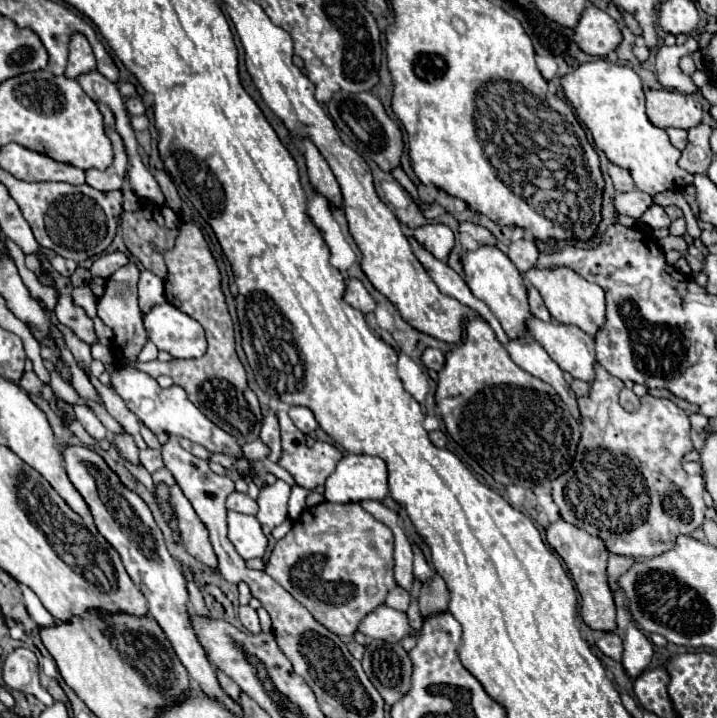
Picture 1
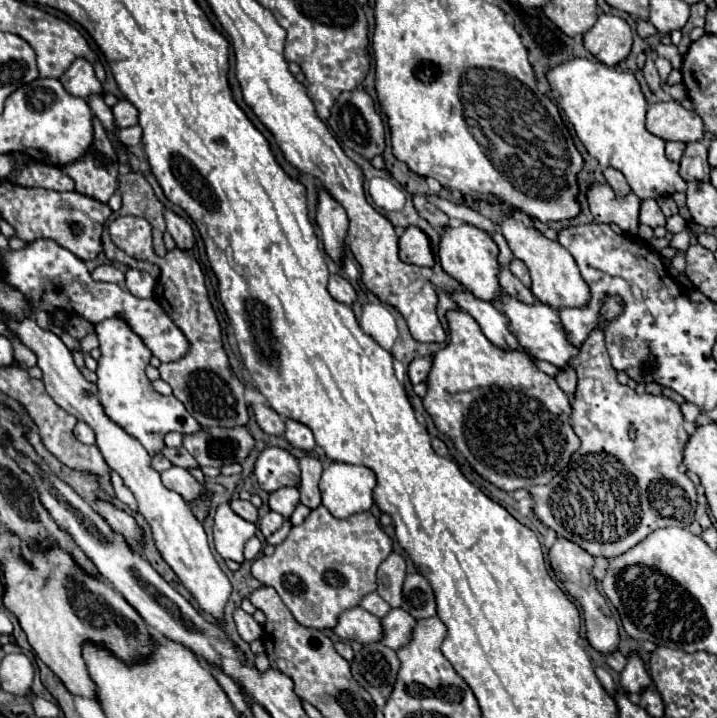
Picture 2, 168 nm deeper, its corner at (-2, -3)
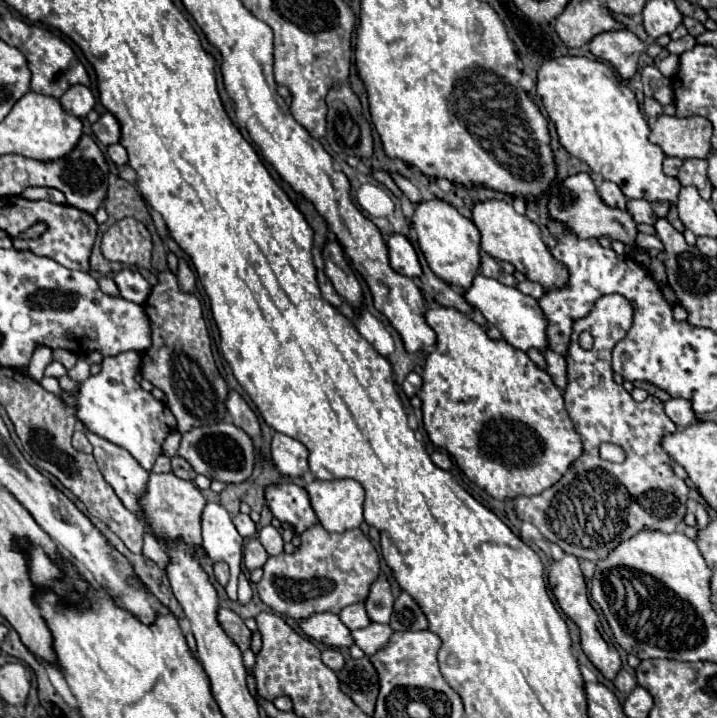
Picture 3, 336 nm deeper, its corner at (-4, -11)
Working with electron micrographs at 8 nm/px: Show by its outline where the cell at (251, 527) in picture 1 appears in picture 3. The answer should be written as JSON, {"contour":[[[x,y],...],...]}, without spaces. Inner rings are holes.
{"contour":[[[207,502],[203,510],[203,546],[213,562],[227,562],[231,568],[231,578],[227,584],[227,594],[237,600],[237,576],[243,562],[243,538],[239,536],[229,512],[221,504]]]}

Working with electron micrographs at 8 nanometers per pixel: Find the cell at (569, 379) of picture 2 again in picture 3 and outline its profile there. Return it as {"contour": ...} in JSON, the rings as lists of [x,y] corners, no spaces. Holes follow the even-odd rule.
{"contour":[[[547,350],[545,360],[547,360],[547,374],[551,376],[553,384],[559,390],[565,390],[567,388],[567,362],[565,362],[565,358],[555,354],[553,350]]]}

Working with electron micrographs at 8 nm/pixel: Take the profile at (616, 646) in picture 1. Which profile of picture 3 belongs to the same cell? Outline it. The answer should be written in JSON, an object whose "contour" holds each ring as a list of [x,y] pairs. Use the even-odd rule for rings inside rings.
{"contour":[[[619,670],[619,674],[615,676],[613,684],[615,684],[615,688],[617,688],[621,694],[627,696],[627,694],[637,686],[637,680],[635,680],[635,676],[631,676],[627,670]]]}

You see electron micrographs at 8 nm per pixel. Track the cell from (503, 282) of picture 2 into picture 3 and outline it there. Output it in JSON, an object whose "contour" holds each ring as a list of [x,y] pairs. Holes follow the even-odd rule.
{"contour":[[[487,254],[481,256],[481,272],[483,276],[491,276],[493,280],[499,280],[501,284],[515,286],[515,278],[511,274],[505,274],[493,256],[487,256]]]}

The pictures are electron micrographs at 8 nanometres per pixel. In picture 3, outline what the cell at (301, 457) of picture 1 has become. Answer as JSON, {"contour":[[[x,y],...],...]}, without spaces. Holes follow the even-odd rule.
{"contour":[[[229,392],[227,412],[229,412],[229,416],[237,428],[245,430],[253,440],[261,438],[261,426],[259,426],[257,414],[249,408],[249,404],[237,392]]]}

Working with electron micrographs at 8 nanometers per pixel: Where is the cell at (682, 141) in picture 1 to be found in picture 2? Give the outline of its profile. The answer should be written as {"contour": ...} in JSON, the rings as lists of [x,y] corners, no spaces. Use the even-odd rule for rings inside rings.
{"contour":[[[667,142],[667,148],[665,148],[665,156],[673,162],[679,162],[681,156],[683,156],[683,150],[685,150],[685,144],[683,142]]]}

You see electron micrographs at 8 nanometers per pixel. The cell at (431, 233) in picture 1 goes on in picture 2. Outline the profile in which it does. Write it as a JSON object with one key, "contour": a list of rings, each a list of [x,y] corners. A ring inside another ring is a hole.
{"contour":[[[415,226],[405,228],[405,232],[399,236],[399,258],[415,266],[431,268],[435,264],[435,258],[429,246],[429,238]]]}

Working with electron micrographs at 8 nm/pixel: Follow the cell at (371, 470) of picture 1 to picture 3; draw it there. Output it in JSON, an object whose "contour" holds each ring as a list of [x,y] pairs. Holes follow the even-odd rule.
{"contour":[[[315,480],[305,486],[319,522],[329,532],[359,528],[363,522],[365,490],[357,480]]]}

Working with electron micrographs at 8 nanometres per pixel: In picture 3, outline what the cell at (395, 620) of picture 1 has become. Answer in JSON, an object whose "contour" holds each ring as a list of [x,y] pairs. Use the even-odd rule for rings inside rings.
{"contour":[[[331,612],[313,614],[307,620],[299,620],[299,626],[315,642],[323,642],[333,648],[349,648],[355,644],[351,630],[339,620],[337,614]]]}

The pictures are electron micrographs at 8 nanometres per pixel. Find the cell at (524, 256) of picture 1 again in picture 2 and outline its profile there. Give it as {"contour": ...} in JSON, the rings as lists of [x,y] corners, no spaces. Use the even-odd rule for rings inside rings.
{"contour":[[[513,260],[511,264],[509,264],[509,270],[527,286],[527,288],[531,288],[531,278],[529,278],[529,270],[525,268],[525,264],[521,264],[521,260]]]}

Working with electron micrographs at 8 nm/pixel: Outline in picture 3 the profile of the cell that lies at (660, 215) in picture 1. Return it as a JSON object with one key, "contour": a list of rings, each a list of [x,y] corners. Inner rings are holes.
{"contour":[[[631,200],[627,204],[627,210],[631,212],[631,216],[637,224],[655,224],[655,220],[657,220],[657,216],[647,200]]]}

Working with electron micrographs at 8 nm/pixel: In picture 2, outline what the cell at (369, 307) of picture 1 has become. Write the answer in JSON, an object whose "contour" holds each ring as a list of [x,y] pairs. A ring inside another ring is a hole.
{"contour":[[[331,274],[331,276],[329,276],[327,290],[329,290],[329,294],[331,294],[335,300],[339,300],[339,302],[343,302],[343,304],[353,304],[353,300],[357,298],[353,286],[351,286],[345,278],[341,278],[341,274]]]}

